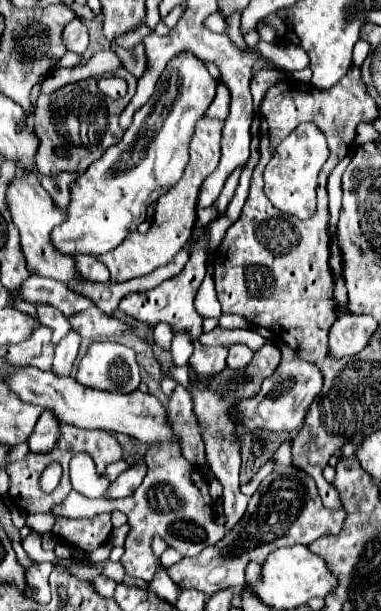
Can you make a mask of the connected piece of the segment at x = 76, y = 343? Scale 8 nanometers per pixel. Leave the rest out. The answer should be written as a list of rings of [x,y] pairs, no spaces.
[[[70,330],[70,334],[56,346],[56,358],[54,358],[54,374],[66,374],[70,376],[72,364],[78,356],[78,348],[80,348],[80,340],[78,334],[74,334],[74,330]]]

